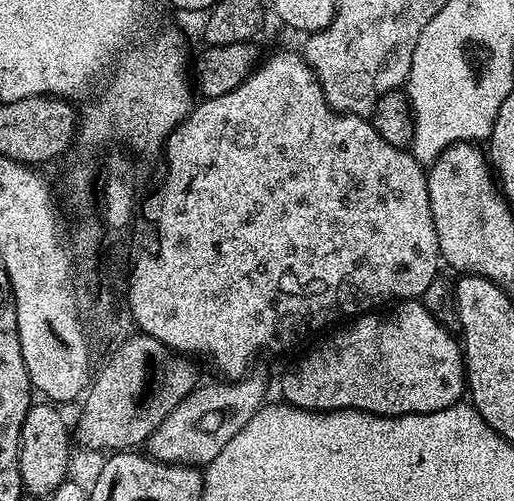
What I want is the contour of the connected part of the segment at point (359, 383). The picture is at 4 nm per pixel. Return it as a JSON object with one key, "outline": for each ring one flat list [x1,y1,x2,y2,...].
{"outline":[[403,300,385,312,371,312,347,321,341,328,335,329,335,334,327,333,323,342,318,342,299,362,294,362,282,374,282,394,287,403,301,410,362,410,365,414,383,414,386,418,395,418,401,414,427,414,440,412,444,408,454,406,463,397,466,390,466,363,462,348,457,337,454,338,422,307,418,300]]}

